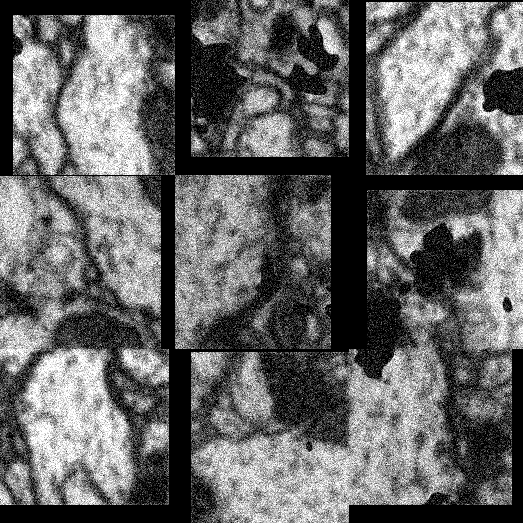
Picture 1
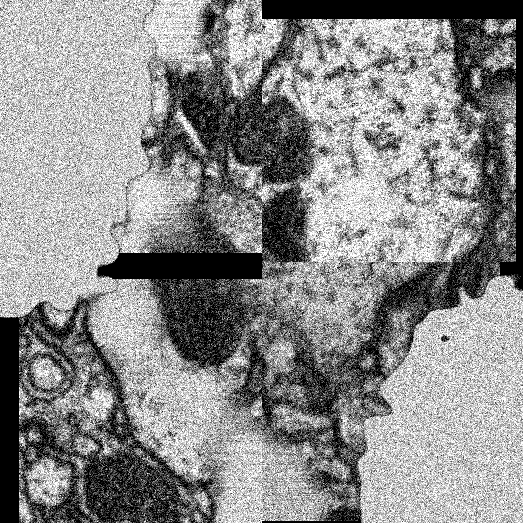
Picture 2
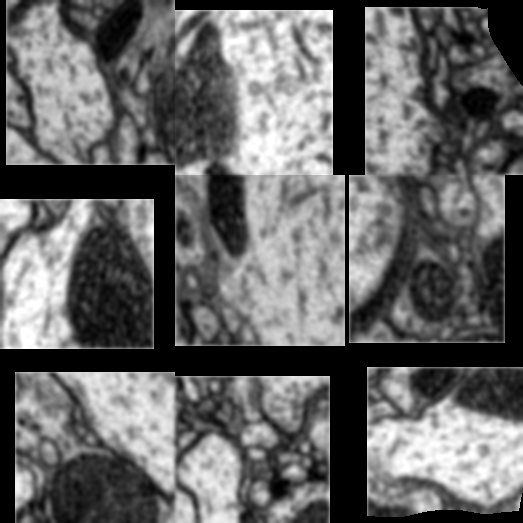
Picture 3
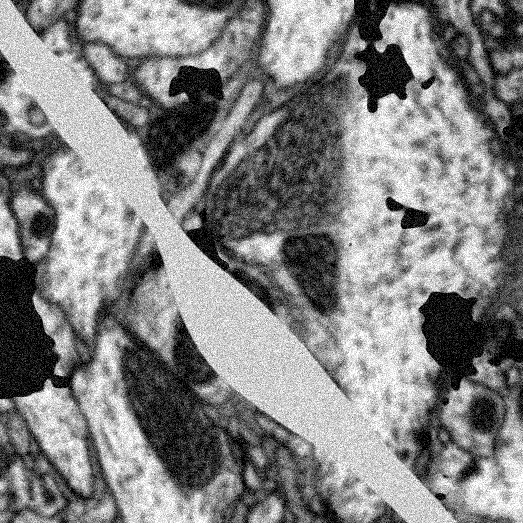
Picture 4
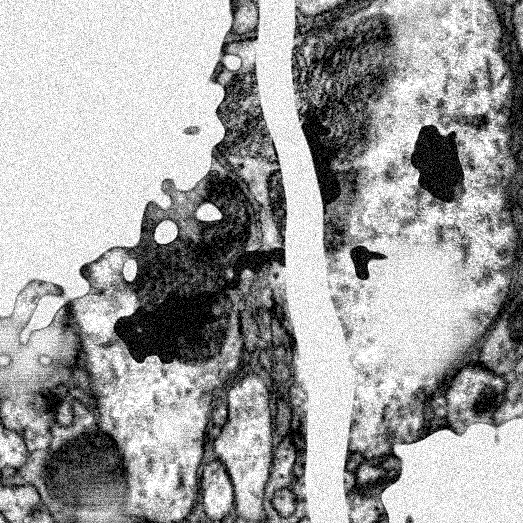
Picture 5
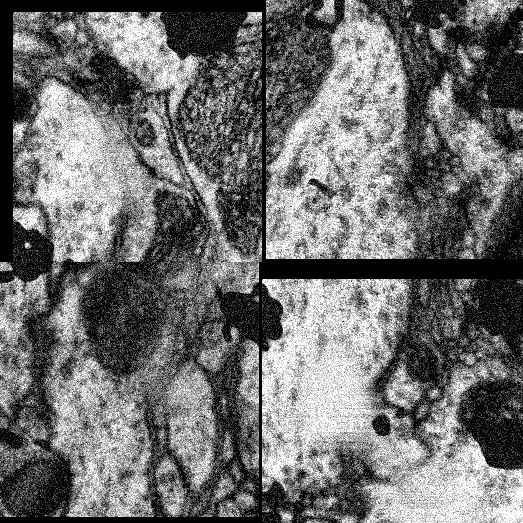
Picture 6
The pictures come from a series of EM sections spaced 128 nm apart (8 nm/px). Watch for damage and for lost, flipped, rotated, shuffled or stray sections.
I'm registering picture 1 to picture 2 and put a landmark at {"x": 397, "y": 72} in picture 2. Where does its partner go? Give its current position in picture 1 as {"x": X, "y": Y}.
{"x": 392, "y": 418}

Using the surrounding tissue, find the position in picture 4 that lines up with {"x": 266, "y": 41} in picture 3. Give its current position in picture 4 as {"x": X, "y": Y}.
{"x": 367, "y": 124}

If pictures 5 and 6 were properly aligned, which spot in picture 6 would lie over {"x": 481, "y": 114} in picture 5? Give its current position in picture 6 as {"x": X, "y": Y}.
{"x": 386, "y": 121}

